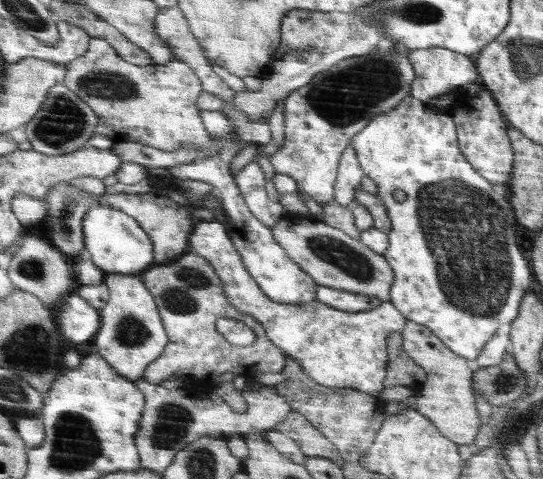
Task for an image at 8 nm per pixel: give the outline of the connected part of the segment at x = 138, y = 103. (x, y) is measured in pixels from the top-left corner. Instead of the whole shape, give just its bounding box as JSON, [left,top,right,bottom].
[65,37,211,152]

